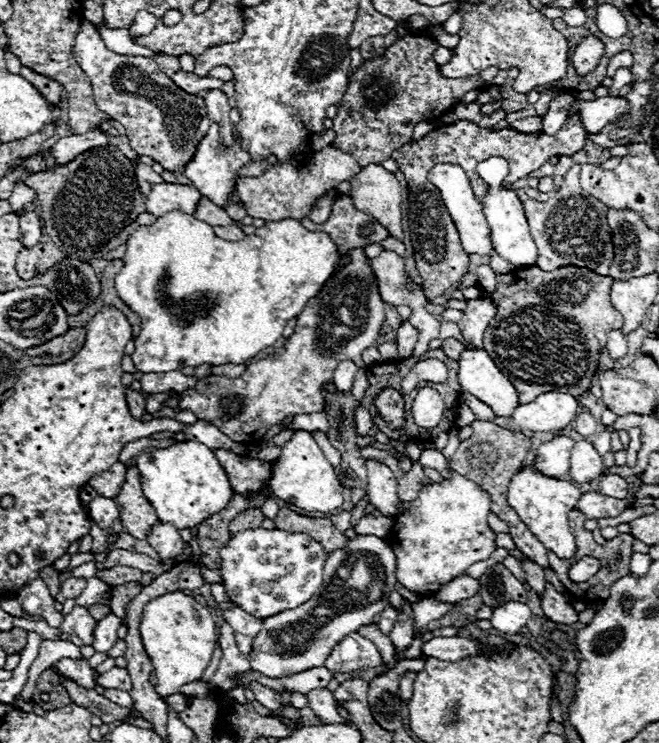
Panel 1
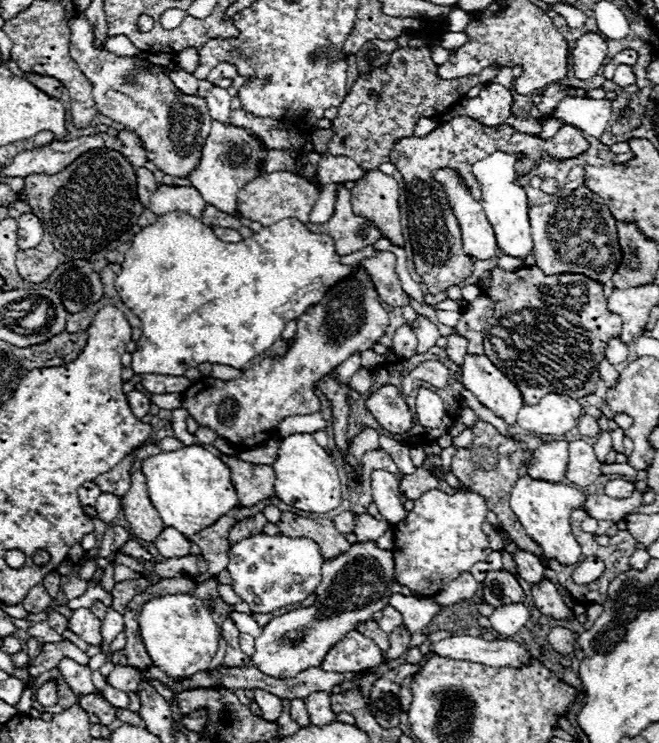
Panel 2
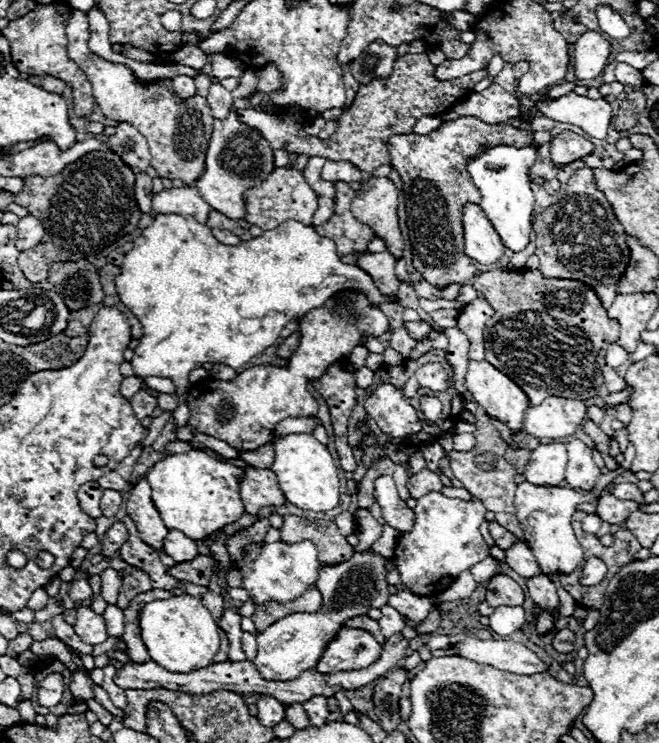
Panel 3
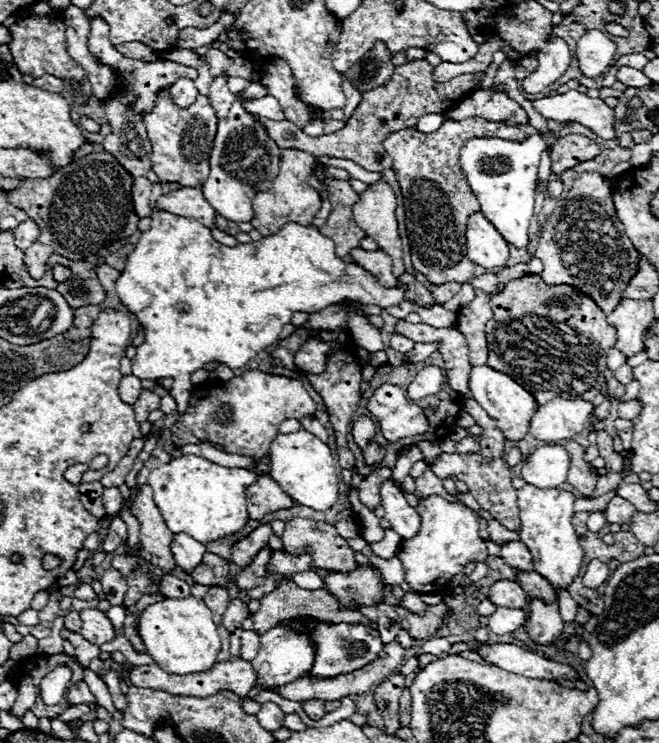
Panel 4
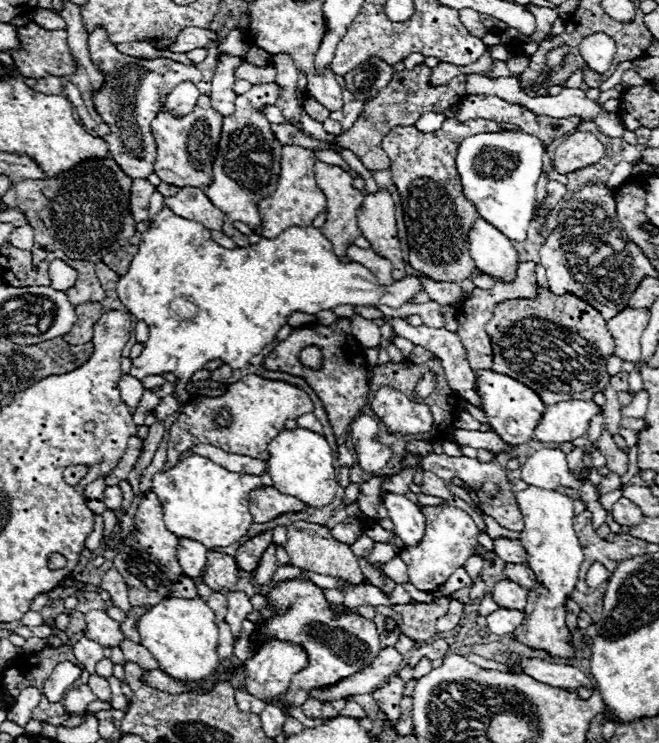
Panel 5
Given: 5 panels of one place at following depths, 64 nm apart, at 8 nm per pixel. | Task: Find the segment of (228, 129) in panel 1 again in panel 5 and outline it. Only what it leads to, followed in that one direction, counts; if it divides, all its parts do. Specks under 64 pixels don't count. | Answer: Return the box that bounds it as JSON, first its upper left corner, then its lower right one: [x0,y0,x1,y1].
[210,52,244,116]

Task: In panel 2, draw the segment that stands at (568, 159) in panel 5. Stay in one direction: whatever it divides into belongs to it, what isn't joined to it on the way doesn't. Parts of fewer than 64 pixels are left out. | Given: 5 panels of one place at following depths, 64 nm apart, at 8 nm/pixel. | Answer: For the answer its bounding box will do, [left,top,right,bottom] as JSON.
[390,118,590,294]

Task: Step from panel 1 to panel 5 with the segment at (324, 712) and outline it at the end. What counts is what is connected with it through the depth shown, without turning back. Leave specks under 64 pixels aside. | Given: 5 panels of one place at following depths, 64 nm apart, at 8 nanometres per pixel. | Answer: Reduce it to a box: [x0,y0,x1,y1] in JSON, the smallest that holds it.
[302,698,322,720]

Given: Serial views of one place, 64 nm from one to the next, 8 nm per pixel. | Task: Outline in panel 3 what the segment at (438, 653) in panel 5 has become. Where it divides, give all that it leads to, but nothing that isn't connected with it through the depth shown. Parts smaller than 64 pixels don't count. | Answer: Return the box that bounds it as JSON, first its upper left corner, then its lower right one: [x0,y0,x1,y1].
[426,634,450,652]

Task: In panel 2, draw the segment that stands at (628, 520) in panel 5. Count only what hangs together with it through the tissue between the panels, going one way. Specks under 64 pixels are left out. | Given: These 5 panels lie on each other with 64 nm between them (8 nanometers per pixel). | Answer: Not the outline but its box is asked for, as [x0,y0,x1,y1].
[584,492,642,522]

